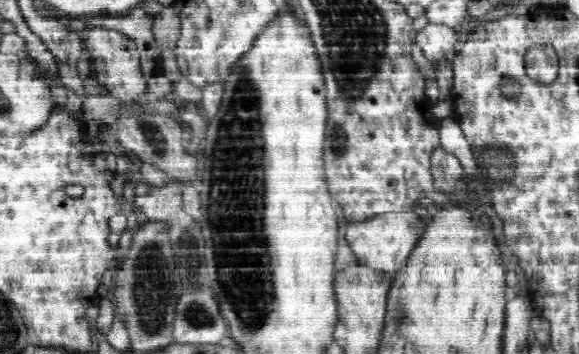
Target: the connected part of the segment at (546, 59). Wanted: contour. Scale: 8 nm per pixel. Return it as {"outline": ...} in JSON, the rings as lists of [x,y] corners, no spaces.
{"outline":[[[534,43],[526,55],[526,71],[530,79],[538,79],[544,83],[552,83],[558,75],[558,56],[554,53],[554,48],[550,49],[547,44]]]}

